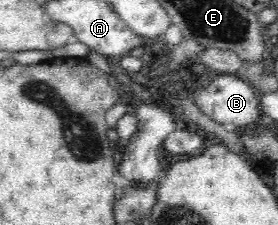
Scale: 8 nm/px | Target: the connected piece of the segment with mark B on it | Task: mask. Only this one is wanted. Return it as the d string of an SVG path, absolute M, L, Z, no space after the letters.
M217 74L215 79L209 84L205 91L197 91L196 105L201 107L201 111L205 115L221 125L225 125L227 131L235 131L238 133L255 133L257 130L250 130L249 132L239 132L241 129L253 127L257 121L257 113L260 112L260 100L257 98L257 92L245 80L238 77L236 74Z

